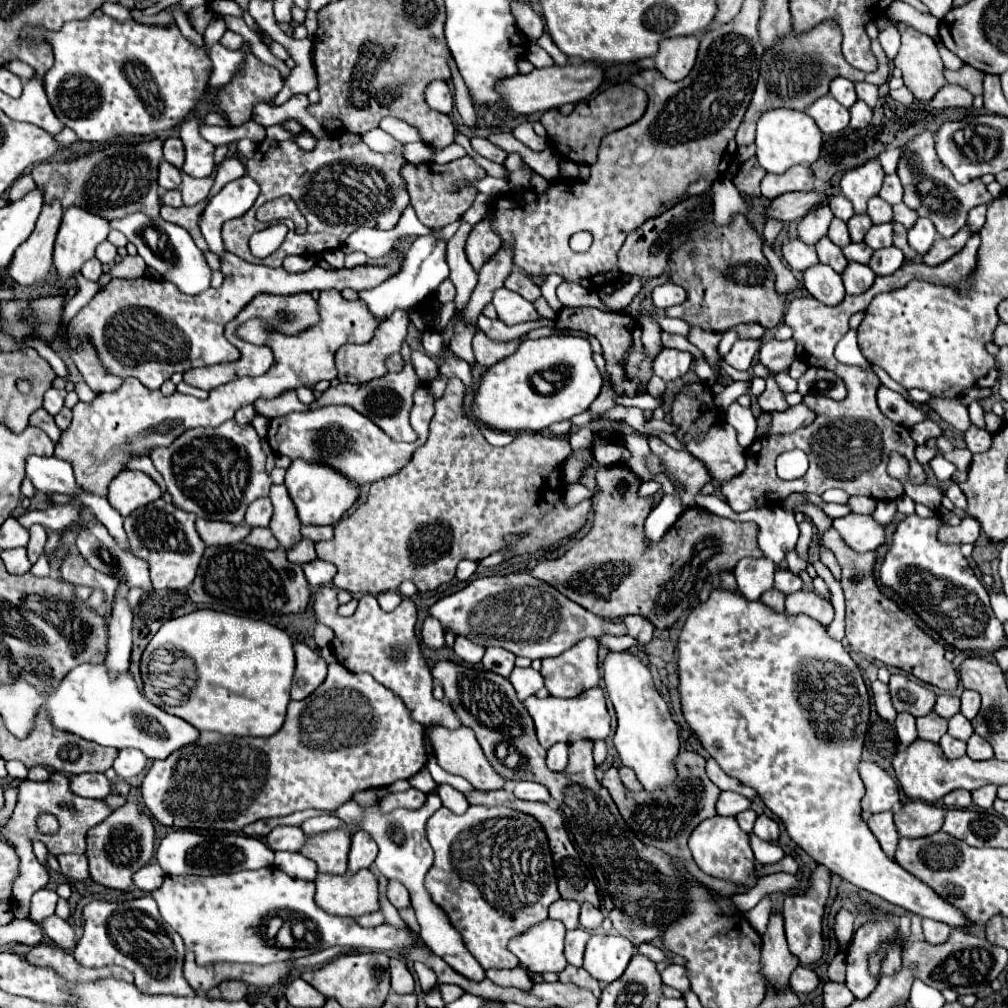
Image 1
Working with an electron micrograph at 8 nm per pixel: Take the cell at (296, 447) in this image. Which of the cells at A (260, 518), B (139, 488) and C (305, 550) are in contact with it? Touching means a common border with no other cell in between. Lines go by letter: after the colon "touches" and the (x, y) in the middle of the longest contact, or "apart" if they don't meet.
A: apart
B: apart
C: apart

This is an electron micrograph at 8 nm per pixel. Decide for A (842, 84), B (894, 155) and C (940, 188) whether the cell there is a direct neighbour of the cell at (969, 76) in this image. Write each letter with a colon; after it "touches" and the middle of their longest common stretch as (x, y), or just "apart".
A: apart
B: apart
C: apart

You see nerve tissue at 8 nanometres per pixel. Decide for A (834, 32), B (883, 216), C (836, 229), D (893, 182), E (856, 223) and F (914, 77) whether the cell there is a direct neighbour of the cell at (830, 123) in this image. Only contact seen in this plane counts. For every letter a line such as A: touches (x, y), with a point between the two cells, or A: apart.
A: touches (816, 100)
B: apart
C: apart
D: apart
E: apart
F: apart

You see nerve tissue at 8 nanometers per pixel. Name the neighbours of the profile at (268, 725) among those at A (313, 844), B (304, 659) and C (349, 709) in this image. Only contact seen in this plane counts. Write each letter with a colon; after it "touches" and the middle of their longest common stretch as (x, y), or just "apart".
A: apart
B: touches (293, 670)
C: touches (251, 735)

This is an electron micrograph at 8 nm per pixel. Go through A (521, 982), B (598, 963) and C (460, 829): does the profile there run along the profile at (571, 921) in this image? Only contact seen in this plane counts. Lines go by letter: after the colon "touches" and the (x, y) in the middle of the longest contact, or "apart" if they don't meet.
A: apart
B: apart
C: touches (549, 906)

